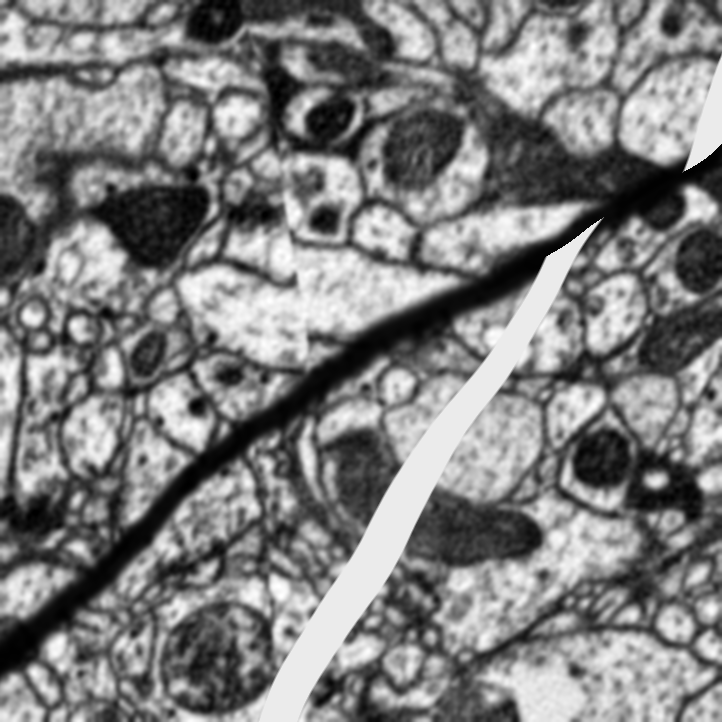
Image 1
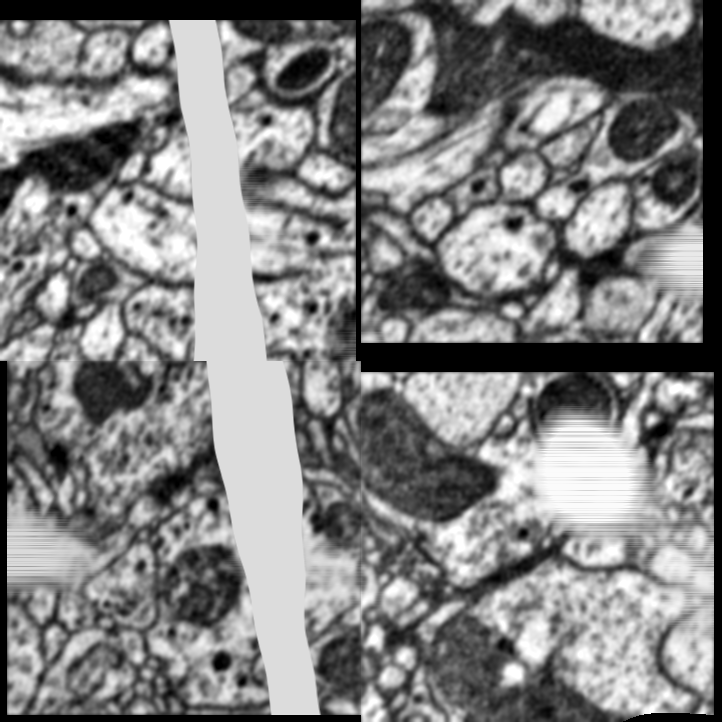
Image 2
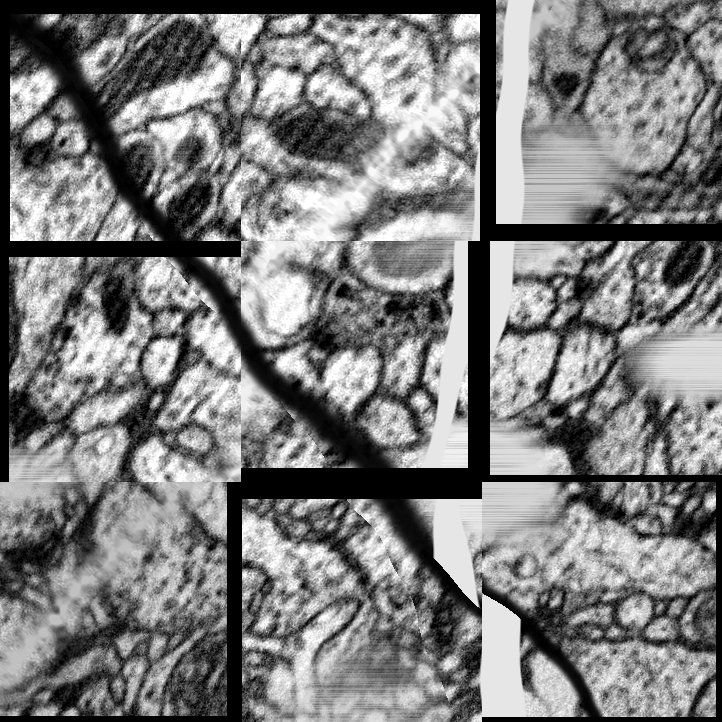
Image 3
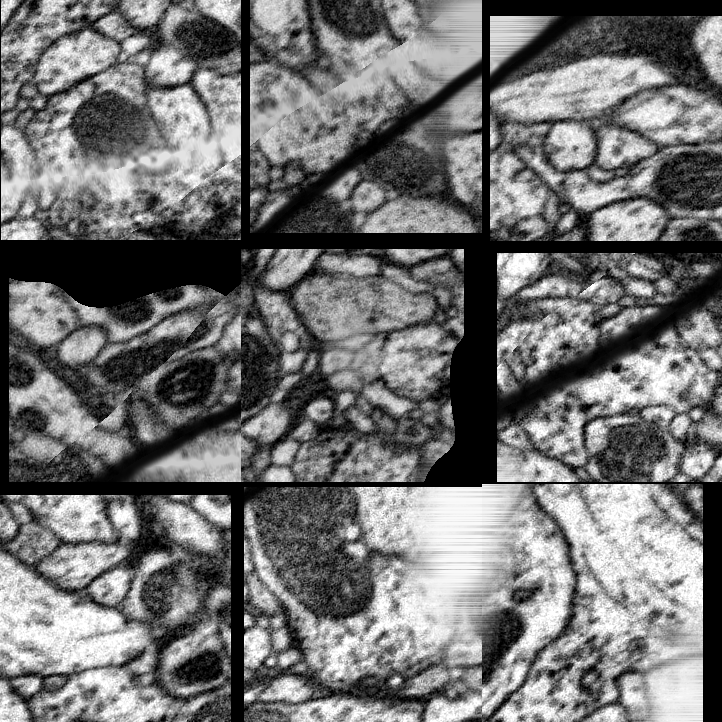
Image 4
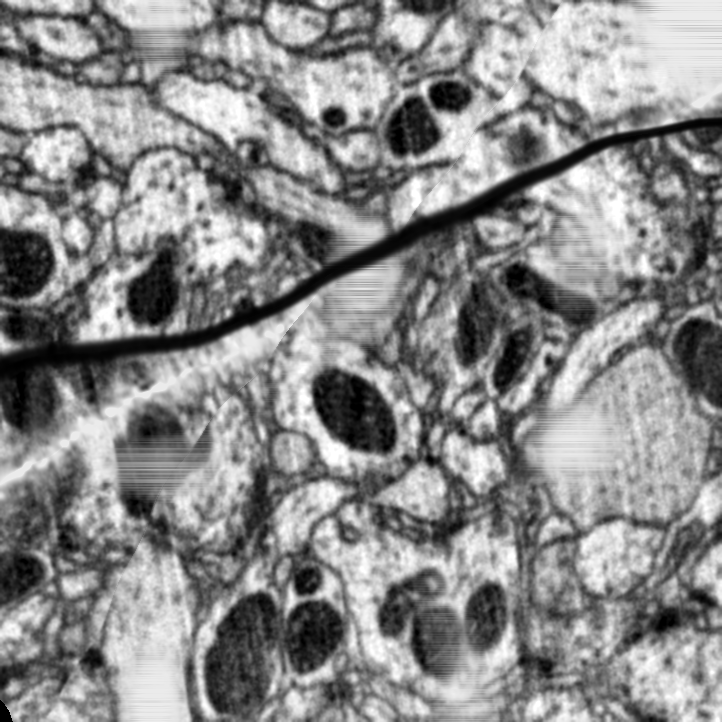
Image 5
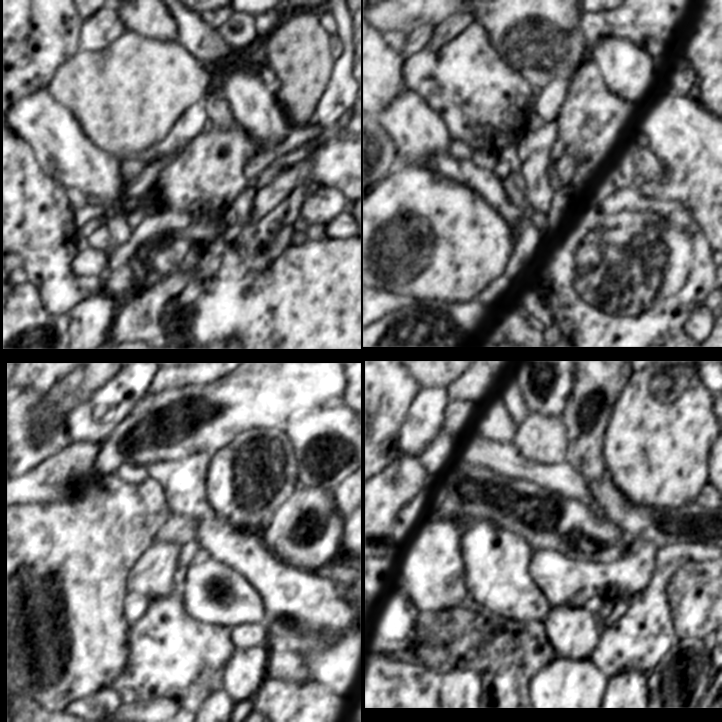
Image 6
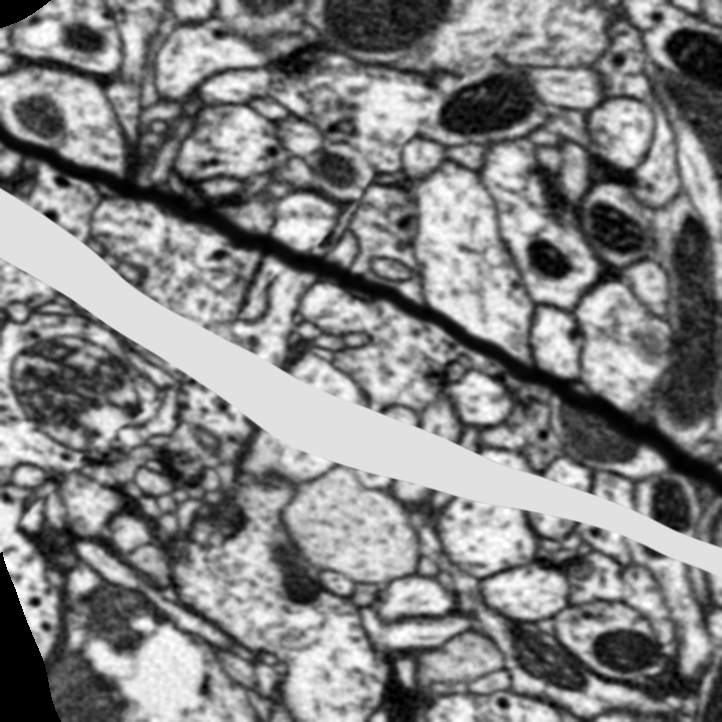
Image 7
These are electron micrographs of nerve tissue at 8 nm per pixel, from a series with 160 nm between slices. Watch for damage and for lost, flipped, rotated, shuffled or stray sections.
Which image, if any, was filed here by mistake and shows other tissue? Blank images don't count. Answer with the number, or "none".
5

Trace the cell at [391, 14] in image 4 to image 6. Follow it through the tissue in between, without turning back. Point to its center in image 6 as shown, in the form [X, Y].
[424, 561]

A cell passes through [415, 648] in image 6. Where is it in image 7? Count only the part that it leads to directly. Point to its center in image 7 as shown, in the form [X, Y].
[526, 429]

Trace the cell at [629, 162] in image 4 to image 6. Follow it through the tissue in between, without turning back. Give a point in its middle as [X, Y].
[568, 582]

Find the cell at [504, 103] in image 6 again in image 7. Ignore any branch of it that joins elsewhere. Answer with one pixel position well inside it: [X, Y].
[236, 142]

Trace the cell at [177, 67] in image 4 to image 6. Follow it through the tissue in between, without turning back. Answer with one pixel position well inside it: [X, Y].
[626, 65]

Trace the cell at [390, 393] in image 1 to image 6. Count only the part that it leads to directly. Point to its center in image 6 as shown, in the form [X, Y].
[103, 29]

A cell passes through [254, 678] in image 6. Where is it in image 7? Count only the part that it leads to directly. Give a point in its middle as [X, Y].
[420, 156]

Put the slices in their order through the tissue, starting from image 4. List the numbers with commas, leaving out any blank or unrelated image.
4, 2, 1, 7, 3, 6

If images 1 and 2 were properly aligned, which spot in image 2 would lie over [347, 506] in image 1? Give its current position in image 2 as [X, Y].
[373, 479]

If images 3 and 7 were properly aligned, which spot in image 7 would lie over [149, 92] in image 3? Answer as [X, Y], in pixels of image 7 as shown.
[696, 139]

